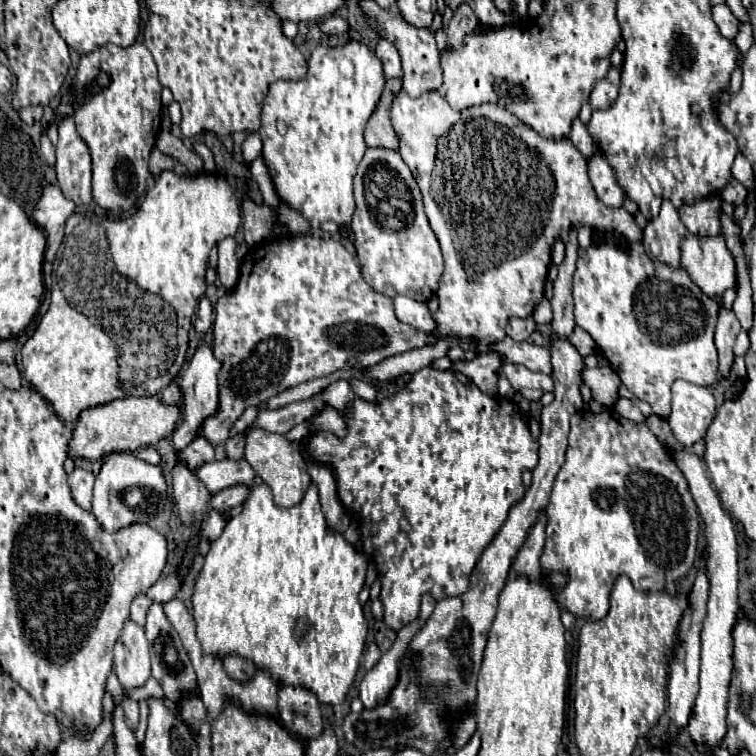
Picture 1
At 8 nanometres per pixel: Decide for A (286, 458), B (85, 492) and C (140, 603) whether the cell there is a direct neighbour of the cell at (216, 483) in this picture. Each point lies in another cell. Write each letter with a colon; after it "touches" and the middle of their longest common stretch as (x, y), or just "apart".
A: touches (251, 466)
B: apart
C: apart

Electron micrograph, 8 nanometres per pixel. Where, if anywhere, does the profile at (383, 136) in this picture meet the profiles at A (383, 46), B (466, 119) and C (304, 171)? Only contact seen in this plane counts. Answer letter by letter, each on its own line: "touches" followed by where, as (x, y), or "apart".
A: touches (393, 77)
B: touches (391, 120)
C: touches (372, 113)

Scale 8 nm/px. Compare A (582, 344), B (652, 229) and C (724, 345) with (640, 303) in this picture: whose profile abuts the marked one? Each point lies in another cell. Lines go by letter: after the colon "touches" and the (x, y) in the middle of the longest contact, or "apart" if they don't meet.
A: touches (590, 336)
B: touches (656, 259)
C: touches (714, 344)

